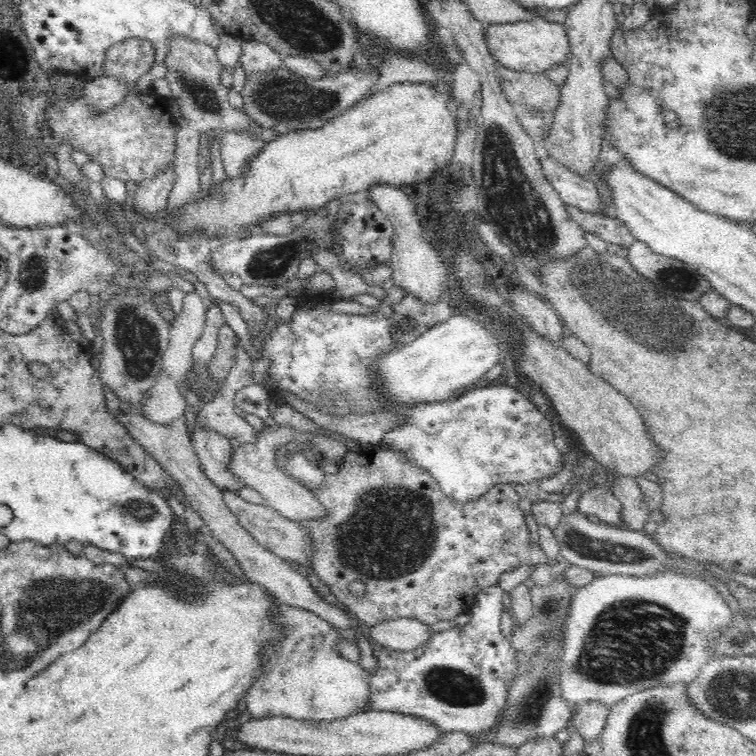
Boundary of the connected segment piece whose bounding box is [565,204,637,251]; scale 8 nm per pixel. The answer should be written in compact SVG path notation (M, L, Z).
M568 204L565 208L572 220L576 221L585 231L596 234L606 243L618 245L628 251L637 242L630 229L612 215L607 218L593 212L581 211L578 207Z

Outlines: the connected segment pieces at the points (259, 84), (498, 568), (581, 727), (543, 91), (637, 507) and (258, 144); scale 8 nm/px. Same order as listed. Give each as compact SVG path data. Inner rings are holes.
M281 66L268 72L254 72L245 78L241 90L244 107L242 111L251 117L258 125L266 128L281 128L285 130L306 130L320 128L322 122L348 111L358 102L371 95L371 88L378 82L379 71L352 68L344 74L334 74L327 78L310 78Z
M382 444L362 448L359 452L348 450L342 460L338 462L338 467L339 470L335 474L325 473L325 484L318 491L312 491L316 499L326 508L327 516L320 521L303 521L299 524L310 531L310 541L312 541L312 547L314 547L311 575L316 575L325 582L334 597L342 602L348 611L354 612L354 616L358 618L364 628L370 628L374 624L397 618L414 618L424 621L428 625L442 622L442 620L454 620L463 611L469 610L475 603L476 596L484 588L499 584L500 577L504 572L525 564L535 565L547 561L541 547L539 545L533 546L530 543L526 518L524 512L520 509L520 496L511 485L498 484L480 498L471 500L470 503L458 503L442 492L442 489L438 487L434 477L428 471L410 463L406 457L402 457L402 453L386 449L386 446ZM354 581L365 583L366 591L363 596L353 596L348 590Z
M598 700L584 702L576 707L577 713L572 717L573 732L580 734L585 744L588 744L604 731L611 707Z
M499 63L496 64L496 73L510 103L541 109L552 116L560 107L561 85L550 80L544 73L516 72Z
M618 477L611 488L613 495L622 504L623 522L626 529L643 531L649 522L651 509L642 499L642 490L633 477Z
M249 130L223 132L221 137L221 159L227 178L242 176L250 158L265 146L261 138Z

